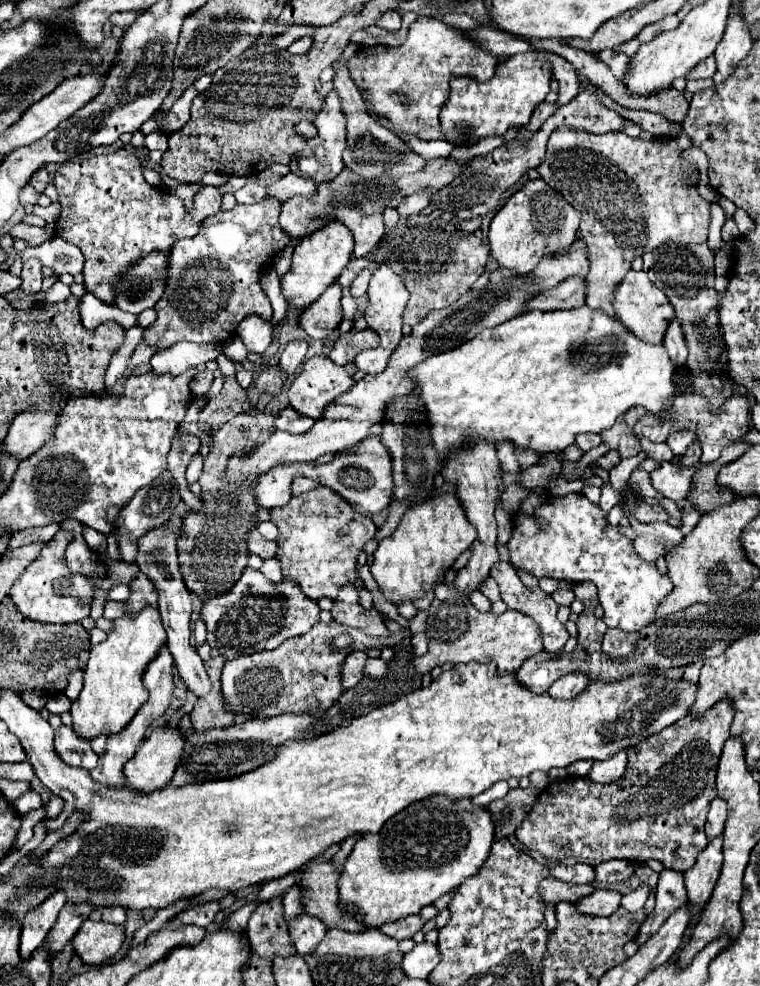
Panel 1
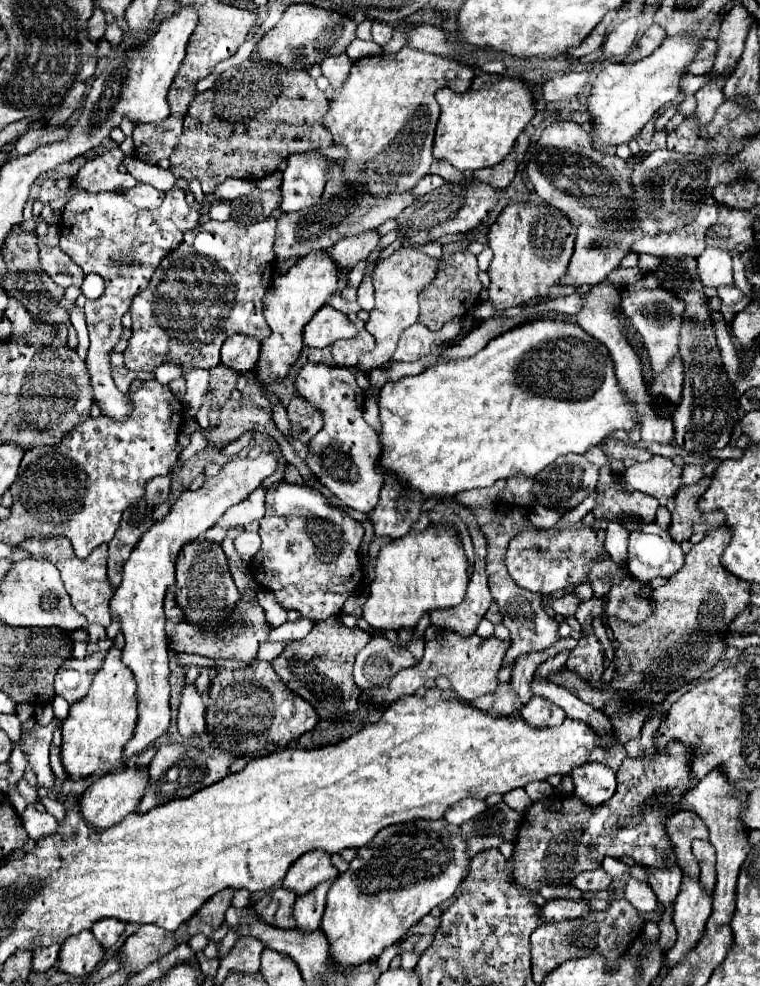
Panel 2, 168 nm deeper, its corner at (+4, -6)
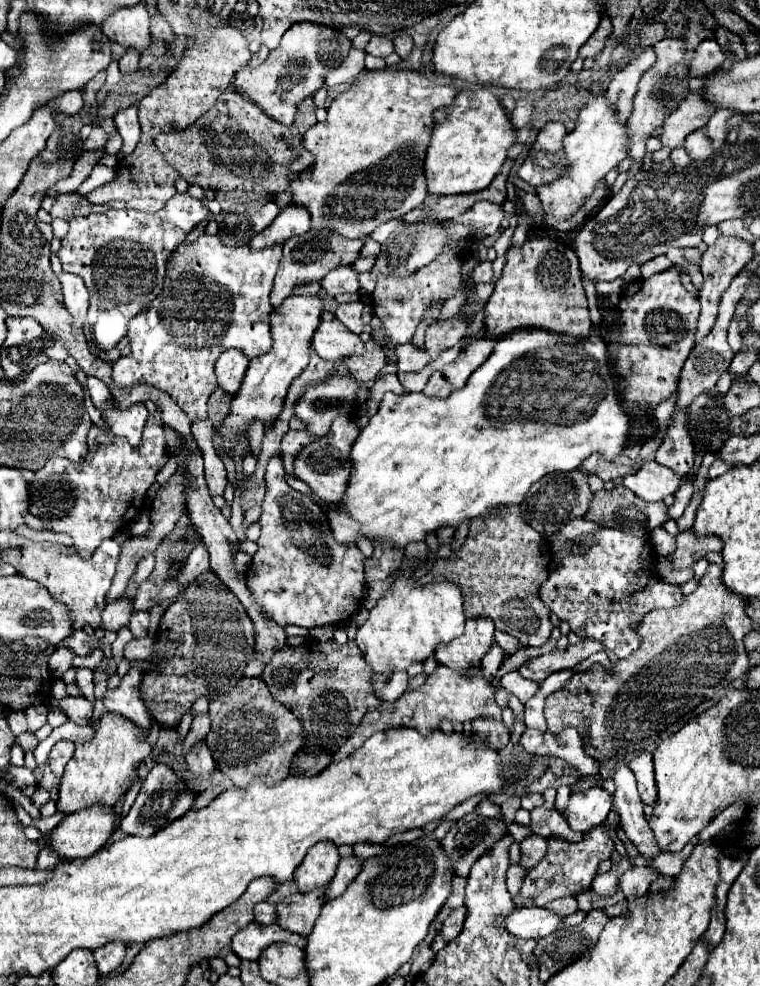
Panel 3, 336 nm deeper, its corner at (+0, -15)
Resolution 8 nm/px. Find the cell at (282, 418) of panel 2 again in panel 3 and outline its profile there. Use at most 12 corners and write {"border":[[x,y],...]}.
{"border":[[266,467],[246,583],[278,623],[350,619],[364,555]]}

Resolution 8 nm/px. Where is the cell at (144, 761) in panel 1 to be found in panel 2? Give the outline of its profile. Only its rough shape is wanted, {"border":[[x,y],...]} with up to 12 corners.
{"border":[[136,766],[94,780],[80,816],[94,832],[136,810],[148,782]]}

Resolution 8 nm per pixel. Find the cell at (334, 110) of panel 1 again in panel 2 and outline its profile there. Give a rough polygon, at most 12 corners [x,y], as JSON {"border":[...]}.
{"border":[[290,156],[278,214],[308,210],[324,192],[328,160]]}

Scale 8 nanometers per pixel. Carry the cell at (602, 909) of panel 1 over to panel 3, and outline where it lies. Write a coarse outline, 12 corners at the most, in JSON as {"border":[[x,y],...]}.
{"border":[[548,909],[512,911],[504,927],[522,939],[542,939],[564,925]]}

